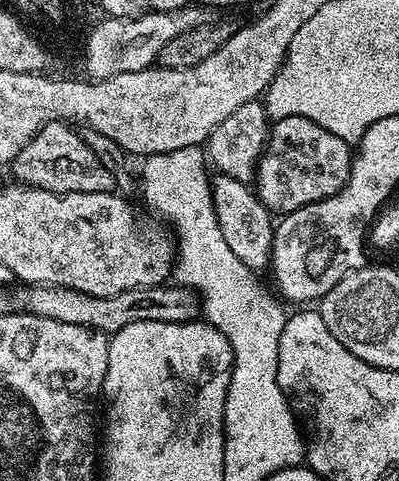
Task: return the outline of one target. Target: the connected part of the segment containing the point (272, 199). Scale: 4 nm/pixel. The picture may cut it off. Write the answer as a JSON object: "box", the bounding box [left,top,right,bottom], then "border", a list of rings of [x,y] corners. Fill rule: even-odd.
{"box":[254,116,353,216],"border":[[[302,116],[277,118],[271,123],[268,145],[256,163],[254,193],[260,203],[276,216],[334,197],[347,184],[353,153],[349,142],[334,136],[334,132],[326,132],[326,128],[314,124],[314,120]]]}

